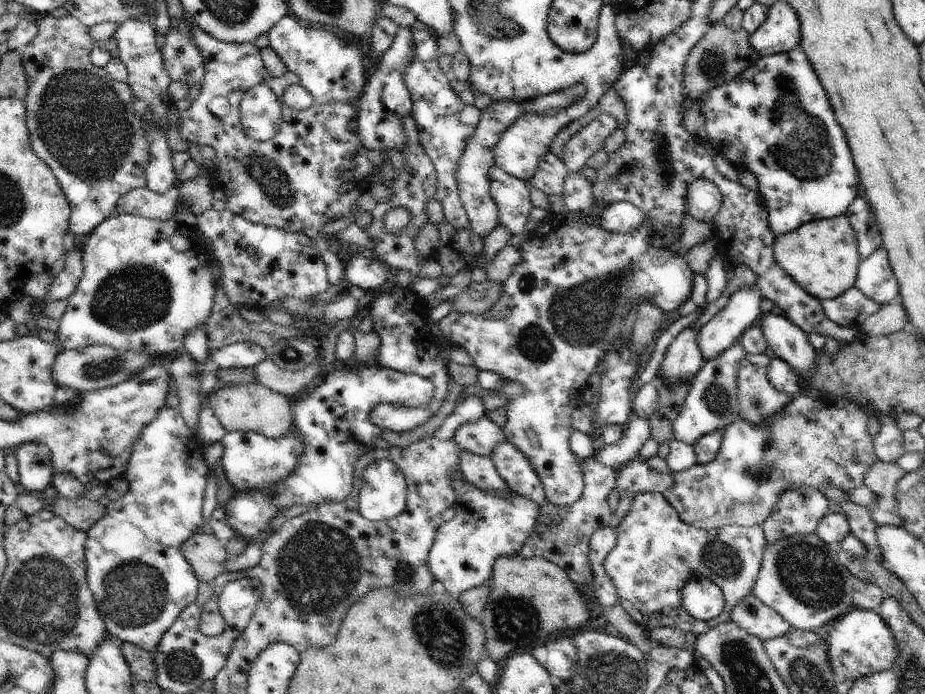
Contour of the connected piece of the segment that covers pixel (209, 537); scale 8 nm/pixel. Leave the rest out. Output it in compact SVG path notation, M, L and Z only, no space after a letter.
M194 533L181 548L184 558L192 565L200 582L211 582L214 576L226 572L225 564L230 556L225 541L214 534Z

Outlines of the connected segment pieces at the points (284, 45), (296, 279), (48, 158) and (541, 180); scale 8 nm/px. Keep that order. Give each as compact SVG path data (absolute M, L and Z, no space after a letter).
M284 15L268 31L267 36L270 48L282 59L287 70L300 78L298 84L312 94L314 102L354 102L363 93L368 66L356 46L324 31L323 27L301 25L290 15Z
M208 209L197 218L197 228L212 240L212 257L221 266L223 277L222 292L233 306L254 309L262 308L280 297L314 298L328 290L327 268L320 253L313 245L312 239L304 233L289 233L284 229L256 224L247 218L234 214L231 210Z
M70 13L64 17L54 17L53 15L45 14L38 23L36 36L24 47L22 55L22 64L25 68L25 73L28 79L28 88L26 98L23 100L24 106L27 108L27 127L30 131L30 140L33 151L41 158L54 173L58 179L66 200L70 203L71 215L69 218L69 232L74 235L77 242L82 241L89 236L101 222L104 222L108 217L116 214L116 205L118 199L129 190L147 186L147 178L145 170L151 160L149 151L149 142L146 136L143 120L139 113L138 103L136 101L131 88L127 82L119 83L115 81L103 68L92 64L89 54L93 47L93 38L90 36L89 30L91 27L85 25L79 18L76 18Z
M550 151L539 162L539 169L526 184L529 189L540 189L549 197L562 194L569 170L561 158Z

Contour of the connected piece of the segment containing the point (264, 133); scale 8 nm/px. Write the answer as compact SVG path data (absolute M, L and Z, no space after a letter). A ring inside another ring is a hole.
M256 85L242 96L239 117L245 133L250 138L267 141L279 131L283 123L279 99L264 85Z

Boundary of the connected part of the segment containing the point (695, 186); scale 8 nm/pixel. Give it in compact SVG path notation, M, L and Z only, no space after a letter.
M699 178L688 185L687 210L698 222L713 222L722 208L722 194L717 184Z

